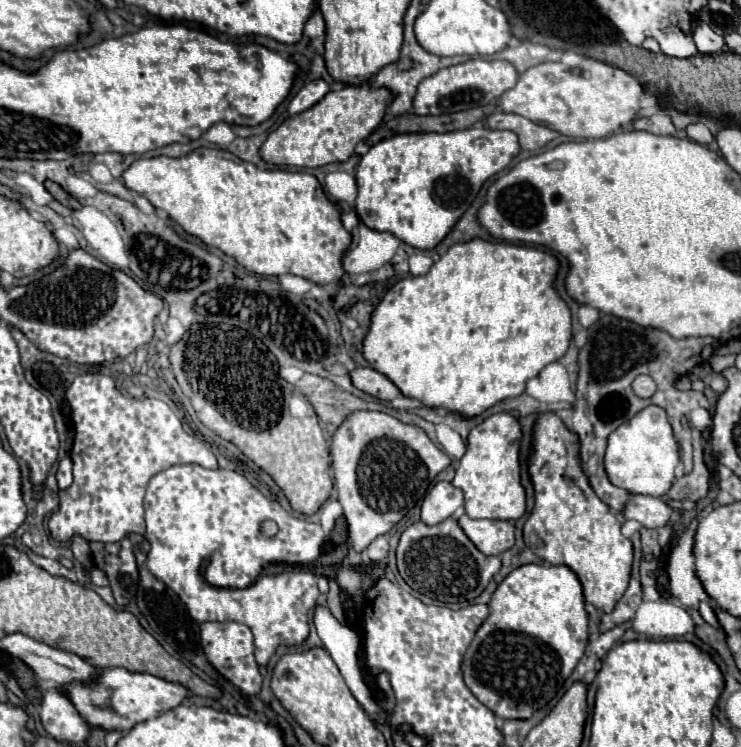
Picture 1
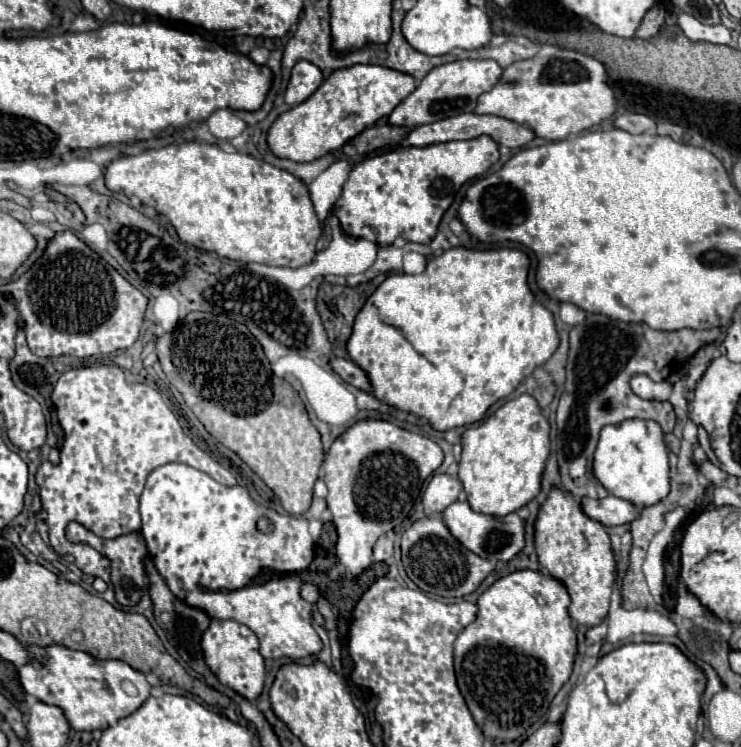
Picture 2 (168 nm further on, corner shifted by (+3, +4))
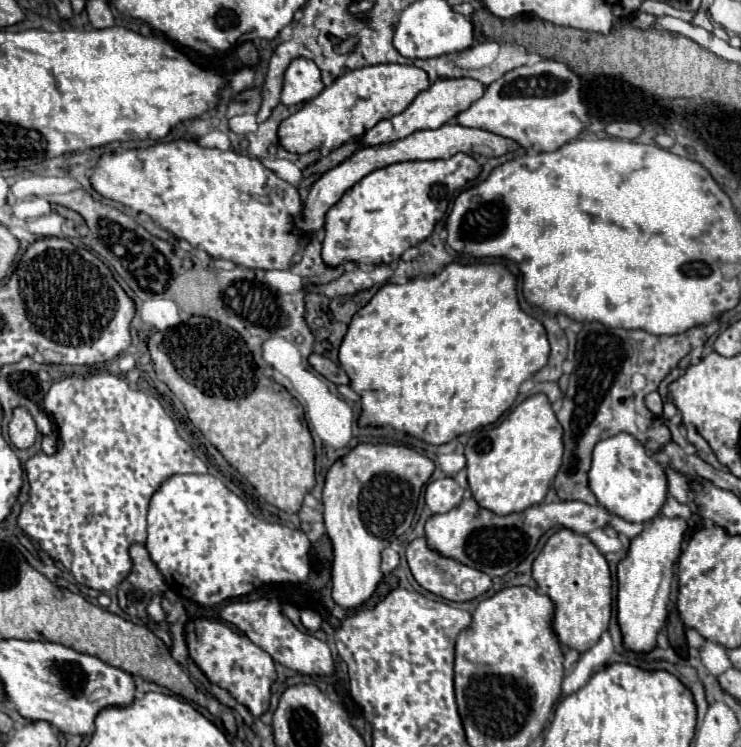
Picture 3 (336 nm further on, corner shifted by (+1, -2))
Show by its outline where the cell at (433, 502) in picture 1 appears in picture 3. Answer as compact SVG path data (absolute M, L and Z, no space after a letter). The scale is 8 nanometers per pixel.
M441 478L429 482L425 488L425 502L433 514L449 512L463 498L463 488L455 482L455 478Z

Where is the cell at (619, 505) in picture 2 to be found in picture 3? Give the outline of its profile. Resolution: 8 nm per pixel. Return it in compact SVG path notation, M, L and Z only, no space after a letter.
M469 498L445 514L433 514L425 522L425 538L427 546L445 558L453 558L489 576L505 576L535 550L539 538L547 530L559 526L575 534L589 534L591 530L605 528L609 520L611 514L603 506L589 506L583 502L539 504L527 508L525 512L499 516L481 508L473 498Z

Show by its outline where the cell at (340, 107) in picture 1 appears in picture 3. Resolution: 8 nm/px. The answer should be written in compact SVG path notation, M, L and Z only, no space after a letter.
M377 64L351 70L339 76L319 96L305 102L301 110L291 114L291 118L283 120L283 126L279 126L279 140L295 154L317 150L323 144L327 144L329 150L339 148L345 142L359 140L363 132L375 126L379 120L403 112L415 100L415 96L429 86L427 72L417 66Z

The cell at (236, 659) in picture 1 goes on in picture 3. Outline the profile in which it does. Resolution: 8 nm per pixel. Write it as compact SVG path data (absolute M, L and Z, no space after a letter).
M207 618L189 620L185 624L185 642L191 660L213 684L227 690L237 702L247 706L253 716L261 716L269 710L271 684L277 680L277 672L273 658L265 650L255 646L245 634L233 630L229 624Z

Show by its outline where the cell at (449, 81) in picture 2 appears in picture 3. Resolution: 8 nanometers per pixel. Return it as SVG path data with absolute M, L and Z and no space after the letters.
M451 78L451 80L439 80L435 84L429 86L429 90L423 90L407 110L403 110L401 114L395 114L387 120L377 122L373 128L369 128L363 138L359 138L359 146L367 148L367 146L379 146L379 144L387 144L387 142L395 142L401 140L417 130L435 130L441 128L443 124L447 124L449 120L455 118L455 114L467 110L467 106L471 106L471 102L475 102L475 98L483 96L485 86L473 78Z

